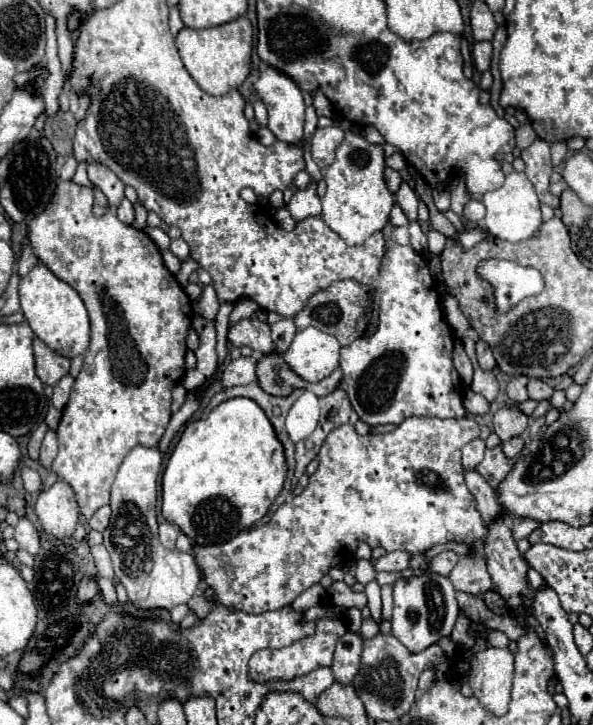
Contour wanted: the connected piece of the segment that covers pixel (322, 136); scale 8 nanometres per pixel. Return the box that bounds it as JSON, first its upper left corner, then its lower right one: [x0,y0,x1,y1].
[312,126,344,168]

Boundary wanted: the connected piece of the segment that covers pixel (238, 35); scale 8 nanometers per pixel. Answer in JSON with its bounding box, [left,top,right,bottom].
[176,16,252,96]

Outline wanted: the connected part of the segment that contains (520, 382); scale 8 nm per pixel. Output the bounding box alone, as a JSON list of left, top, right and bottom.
[506,376,528,404]

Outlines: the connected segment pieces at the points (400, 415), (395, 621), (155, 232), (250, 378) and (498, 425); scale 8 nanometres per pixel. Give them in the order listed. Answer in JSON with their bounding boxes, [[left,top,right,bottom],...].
[[340,246,466,426],[392,574,460,654],[146,228,170,250],[222,356,256,388],[494,408,528,442]]

